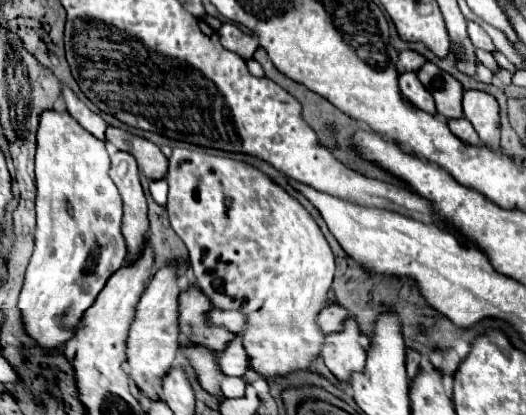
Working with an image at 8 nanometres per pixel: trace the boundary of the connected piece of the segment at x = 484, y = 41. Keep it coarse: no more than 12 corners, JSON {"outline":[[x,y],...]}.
{"outline":[[468,22],[468,34],[476,48],[496,52],[490,36],[476,22]]}

